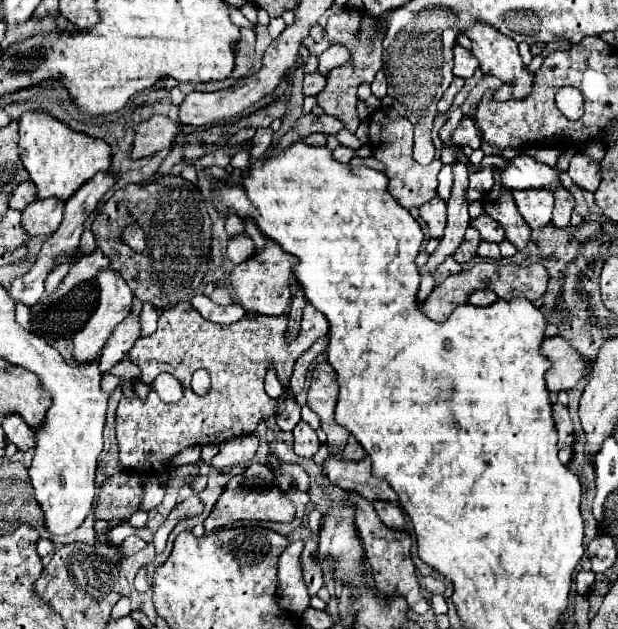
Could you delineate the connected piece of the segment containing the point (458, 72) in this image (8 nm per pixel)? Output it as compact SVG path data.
M455 45L455 49L453 49L453 61L455 61L453 73L455 73L455 77L461 77L461 79L471 77L473 71L479 67L479 61L475 59L475 55L471 51L463 49L461 45Z

